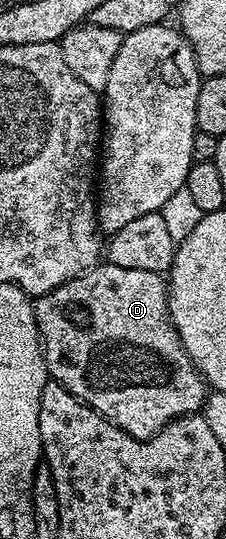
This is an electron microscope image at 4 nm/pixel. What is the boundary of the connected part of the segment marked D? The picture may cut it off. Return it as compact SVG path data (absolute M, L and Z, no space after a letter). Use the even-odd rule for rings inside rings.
M97 263L78 277L71 277L66 283L62 283L35 298L36 326L40 332L40 339L44 347L44 362L48 368L49 378L65 385L79 401L85 401L93 411L101 413L106 420L112 422L119 429L124 429L131 437L147 439L163 429L173 417L186 417L196 415L205 408L206 382L200 372L192 366L192 360L188 358L187 351L180 344L180 336L172 325L172 318L168 316L168 292L163 276L154 271L134 271L126 267Z

